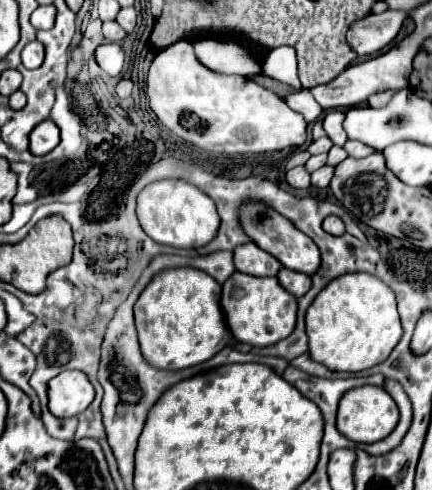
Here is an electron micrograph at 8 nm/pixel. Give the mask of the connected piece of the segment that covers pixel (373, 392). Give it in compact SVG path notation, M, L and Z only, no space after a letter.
M359 386L355 390L349 390L343 400L339 402L337 412L337 428L339 432L359 444L375 444L383 438L387 438L399 422L399 408L395 400L379 386Z

